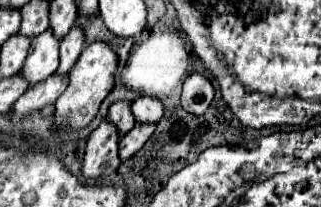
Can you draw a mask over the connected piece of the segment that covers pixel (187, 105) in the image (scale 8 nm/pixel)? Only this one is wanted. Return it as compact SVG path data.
M193 73L185 79L183 83L183 93L181 93L181 107L193 115L203 115L207 107L213 101L213 85L207 77L201 73Z

